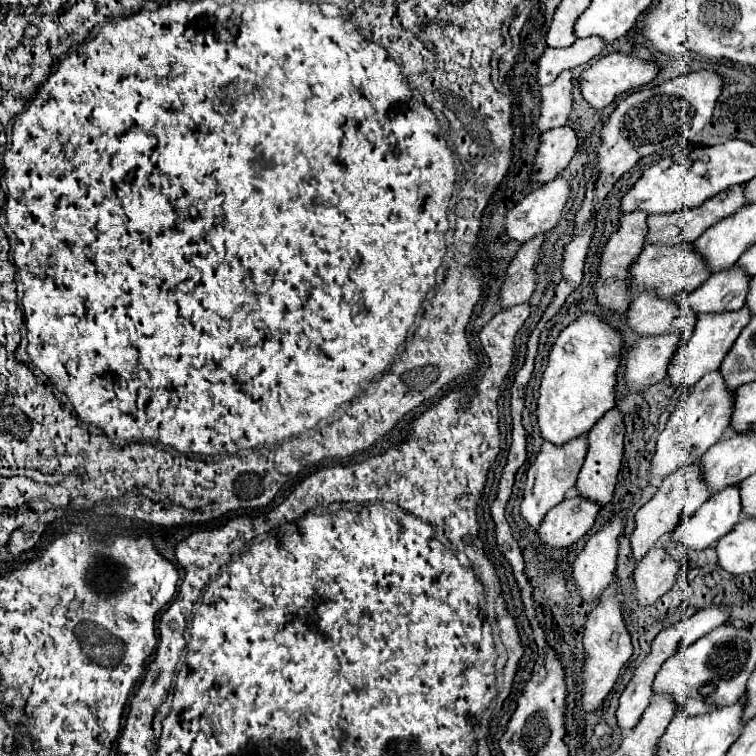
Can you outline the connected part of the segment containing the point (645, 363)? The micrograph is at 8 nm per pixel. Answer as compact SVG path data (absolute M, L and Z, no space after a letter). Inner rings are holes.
M674 332L674 336L644 336L640 338L628 352L626 352L626 378L630 390L642 390L644 386L662 382L666 378L666 368L670 366L670 360L674 360L674 352L678 352L678 344L682 344L680 332Z

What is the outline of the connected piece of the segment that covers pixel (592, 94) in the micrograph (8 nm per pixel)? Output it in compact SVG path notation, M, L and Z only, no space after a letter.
M614 52L608 56L602 56L600 60L596 60L590 68L586 68L578 82L580 82L580 90L584 94L584 98L594 106L594 108L606 108L610 106L616 98L620 98L622 94L636 90L640 86L646 86L648 82L652 82L656 76L660 74L660 66L656 62L648 62L642 58L632 58L628 54L622 52Z

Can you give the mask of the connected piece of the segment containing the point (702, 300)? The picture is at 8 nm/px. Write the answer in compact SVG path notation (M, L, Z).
M738 264L726 272L712 274L700 288L690 294L680 294L678 304L696 312L726 312L740 310L746 304L752 276L742 276Z

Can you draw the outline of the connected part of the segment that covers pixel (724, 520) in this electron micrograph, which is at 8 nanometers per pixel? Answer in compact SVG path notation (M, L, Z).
M738 486L724 488L712 494L694 516L680 524L672 532L672 540L678 546L690 546L702 550L714 546L722 536L726 536L742 516L742 500L738 500Z

